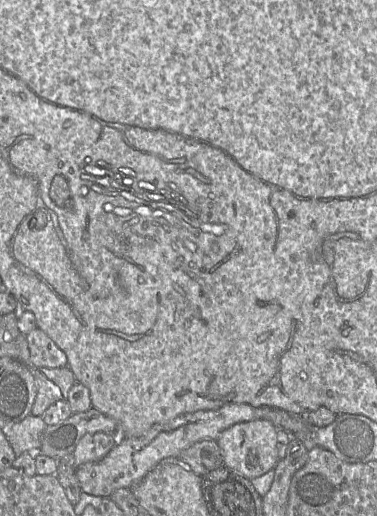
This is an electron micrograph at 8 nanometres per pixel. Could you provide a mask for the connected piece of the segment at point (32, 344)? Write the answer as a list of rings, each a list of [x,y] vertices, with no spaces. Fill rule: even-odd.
[[[36,327],[26,335],[31,363],[34,367],[60,368],[69,366],[67,353],[43,330]]]

